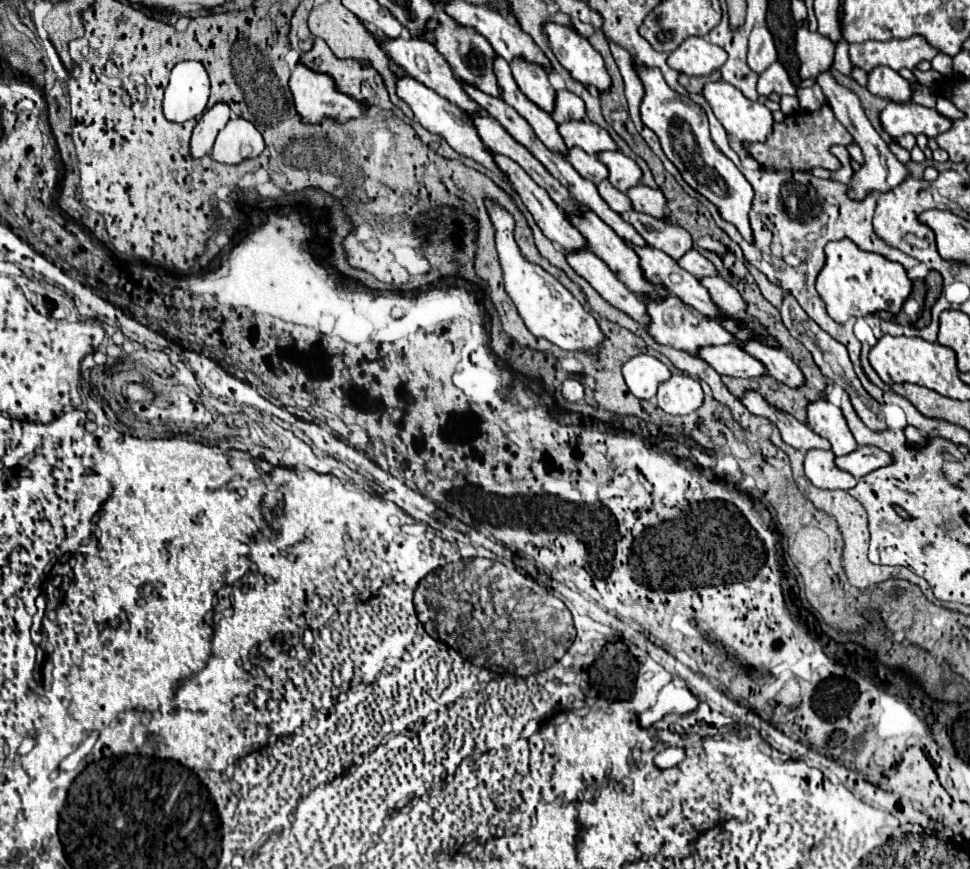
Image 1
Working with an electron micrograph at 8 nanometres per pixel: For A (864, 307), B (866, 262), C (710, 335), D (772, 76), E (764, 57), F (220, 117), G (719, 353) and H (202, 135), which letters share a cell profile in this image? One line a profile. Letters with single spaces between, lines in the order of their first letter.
A B
C
D
E
F H
G

